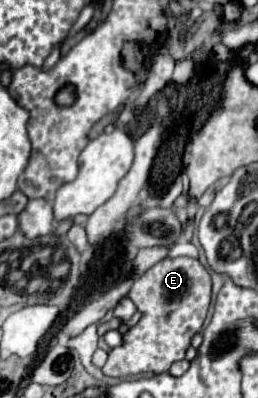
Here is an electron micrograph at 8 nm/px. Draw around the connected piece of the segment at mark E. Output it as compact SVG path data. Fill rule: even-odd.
M164 258L144 272L128 292L142 318L132 326L120 346L108 352L102 372L112 378L134 376L140 372L168 372L168 368L184 360L194 334L200 332L210 306L210 272L196 258Z

